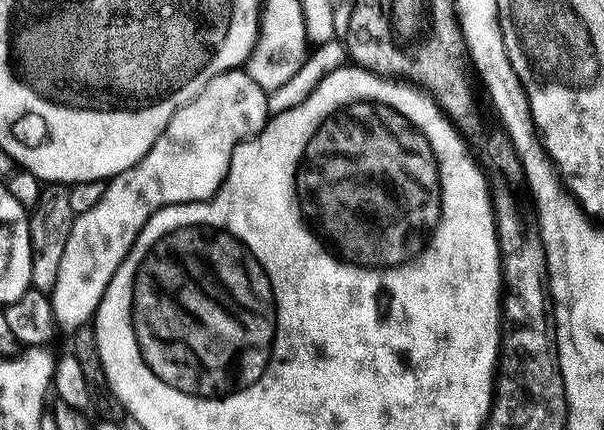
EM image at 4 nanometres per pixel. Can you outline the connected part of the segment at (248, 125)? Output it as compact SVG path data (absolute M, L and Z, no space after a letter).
M220 70L217 76L208 76L206 86L190 102L186 102L170 118L154 146L137 164L122 174L113 176L106 183L106 194L98 198L98 206L79 213L70 230L66 250L62 254L62 266L58 270L58 282L52 287L50 299L57 329L72 332L93 323L98 306L114 278L118 266L132 249L132 243L146 226L146 222L159 208L171 204L189 204L195 200L209 200L226 178L230 158L243 140L251 140L263 130L270 119L268 100L263 88L250 78L247 70Z

